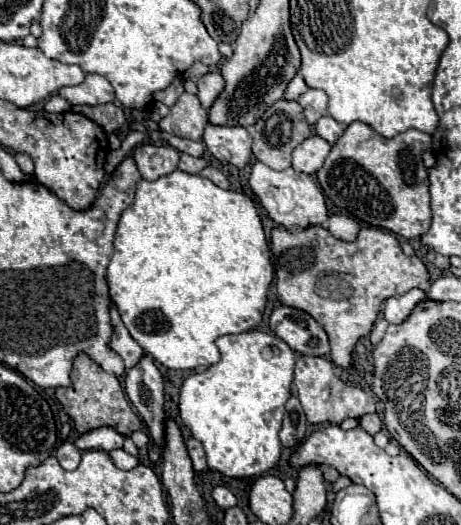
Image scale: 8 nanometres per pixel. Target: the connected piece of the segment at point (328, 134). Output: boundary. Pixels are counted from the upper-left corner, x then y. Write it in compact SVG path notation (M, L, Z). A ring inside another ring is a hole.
M324 115L314 125L314 133L320 135L322 139L326 139L330 145L334 145L338 141L338 137L344 133L344 127L338 121L334 121L330 115Z

